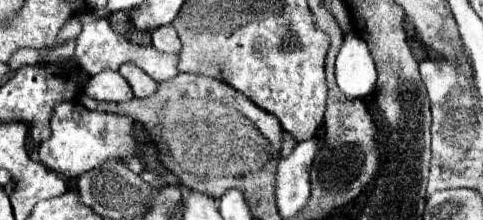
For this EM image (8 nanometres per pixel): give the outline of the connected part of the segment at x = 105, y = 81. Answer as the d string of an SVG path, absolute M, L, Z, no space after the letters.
M103 70L91 76L85 84L85 94L103 102L125 102L133 98L129 82L115 70Z

